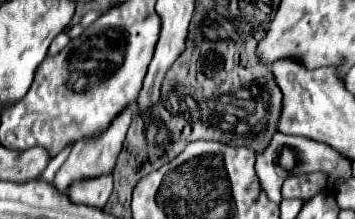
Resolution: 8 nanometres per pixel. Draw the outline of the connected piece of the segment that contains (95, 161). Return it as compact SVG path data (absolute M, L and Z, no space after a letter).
M134 104L126 106L116 118L114 122L110 122L110 126L98 134L98 138L82 138L82 142L76 142L68 160L62 164L62 168L56 172L56 178L54 178L54 184L58 186L60 192L66 194L66 188L72 180L76 178L94 178L94 176L100 176L100 174L110 174L112 168L114 168L114 162L122 150L122 142L126 138L126 132L128 132L128 126L130 126L130 120L132 120L132 108Z

